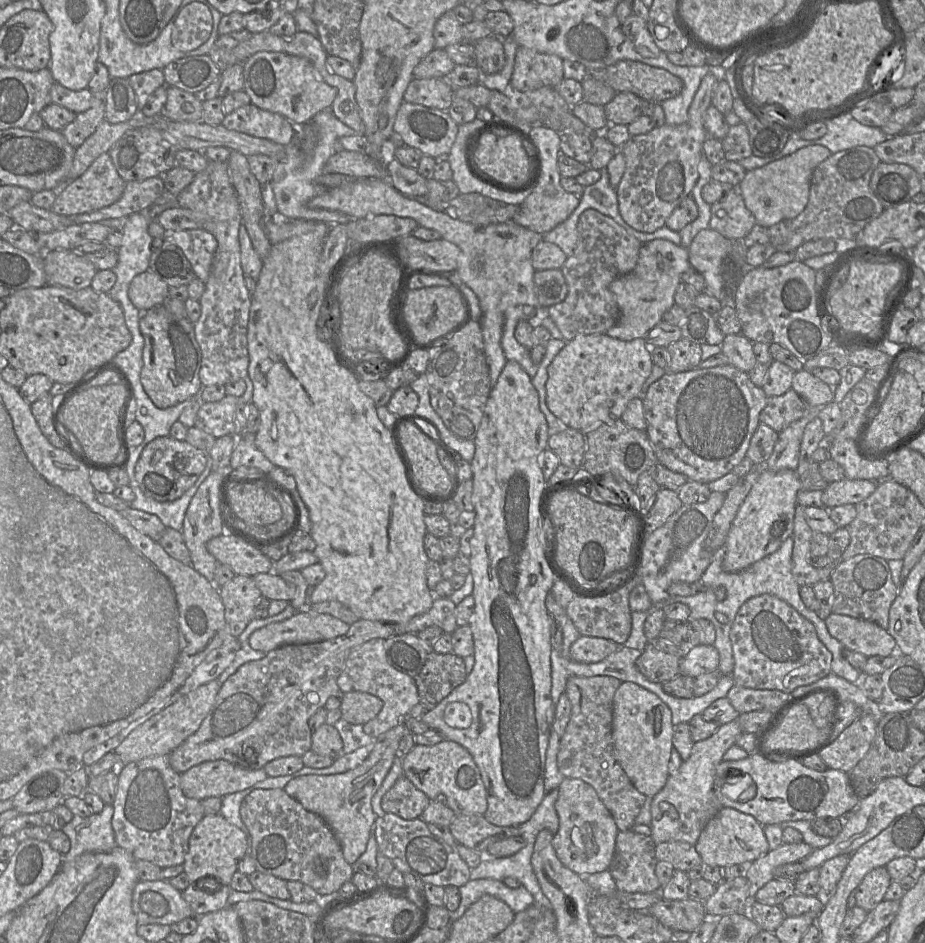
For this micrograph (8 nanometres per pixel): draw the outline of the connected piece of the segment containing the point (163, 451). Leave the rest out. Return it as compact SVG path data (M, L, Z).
M170 435L159 436L142 450L135 466L135 478L147 497L160 502L171 502L180 498L199 478L207 463L207 453Z

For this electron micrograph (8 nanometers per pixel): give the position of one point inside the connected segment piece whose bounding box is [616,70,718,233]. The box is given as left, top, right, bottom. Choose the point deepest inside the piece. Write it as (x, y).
(661, 167)

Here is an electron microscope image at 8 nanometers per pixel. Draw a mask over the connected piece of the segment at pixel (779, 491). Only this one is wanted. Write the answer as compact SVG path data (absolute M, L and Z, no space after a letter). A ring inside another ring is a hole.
M760 467L757 481L752 486L732 522L724 547L722 568L726 572L741 571L760 559L775 552L793 533L796 497L801 490L801 481L794 470L771 471Z

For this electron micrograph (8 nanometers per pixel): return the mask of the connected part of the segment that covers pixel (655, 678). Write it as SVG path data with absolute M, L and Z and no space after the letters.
M649 643L642 650L635 665L649 681L659 684L673 679L680 673L679 657L658 650Z

